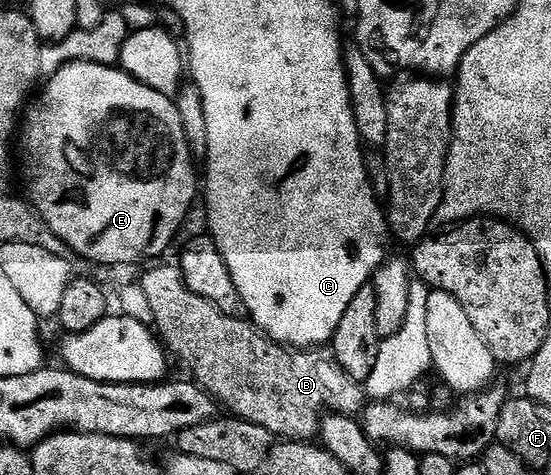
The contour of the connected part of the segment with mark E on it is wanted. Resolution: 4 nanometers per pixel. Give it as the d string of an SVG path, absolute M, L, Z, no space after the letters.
M78 60L58 69L53 75L47 76L44 92L40 95L40 103L27 108L22 115L22 130L18 135L18 147L24 150L24 175L32 182L30 202L40 212L42 221L62 237L69 252L73 256L81 255L92 263L136 263L139 259L152 259L155 255L165 254L172 240L181 234L180 226L196 199L196 167L186 133L182 133L182 117L178 117L175 102L169 96L158 93L146 85L142 85L134 77L130 77L119 66L87 63Z

